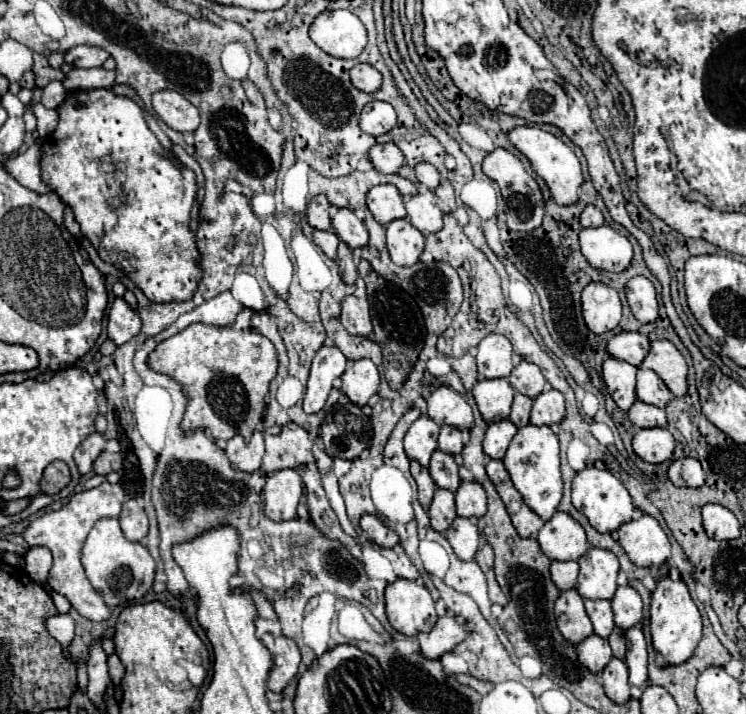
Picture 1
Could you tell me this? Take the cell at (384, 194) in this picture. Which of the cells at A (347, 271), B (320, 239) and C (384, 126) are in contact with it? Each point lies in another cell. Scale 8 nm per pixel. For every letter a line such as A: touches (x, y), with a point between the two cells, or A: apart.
A: apart
B: apart
C: apart

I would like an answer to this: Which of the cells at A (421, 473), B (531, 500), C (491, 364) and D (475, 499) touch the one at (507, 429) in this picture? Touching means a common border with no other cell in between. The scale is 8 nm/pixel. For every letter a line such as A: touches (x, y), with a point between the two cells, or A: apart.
A: apart
B: touches (509, 443)
C: apart
D: apart

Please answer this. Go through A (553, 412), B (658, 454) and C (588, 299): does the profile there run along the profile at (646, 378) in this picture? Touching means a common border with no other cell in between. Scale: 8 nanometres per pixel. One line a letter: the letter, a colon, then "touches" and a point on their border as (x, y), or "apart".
A: apart
B: apart
C: apart

